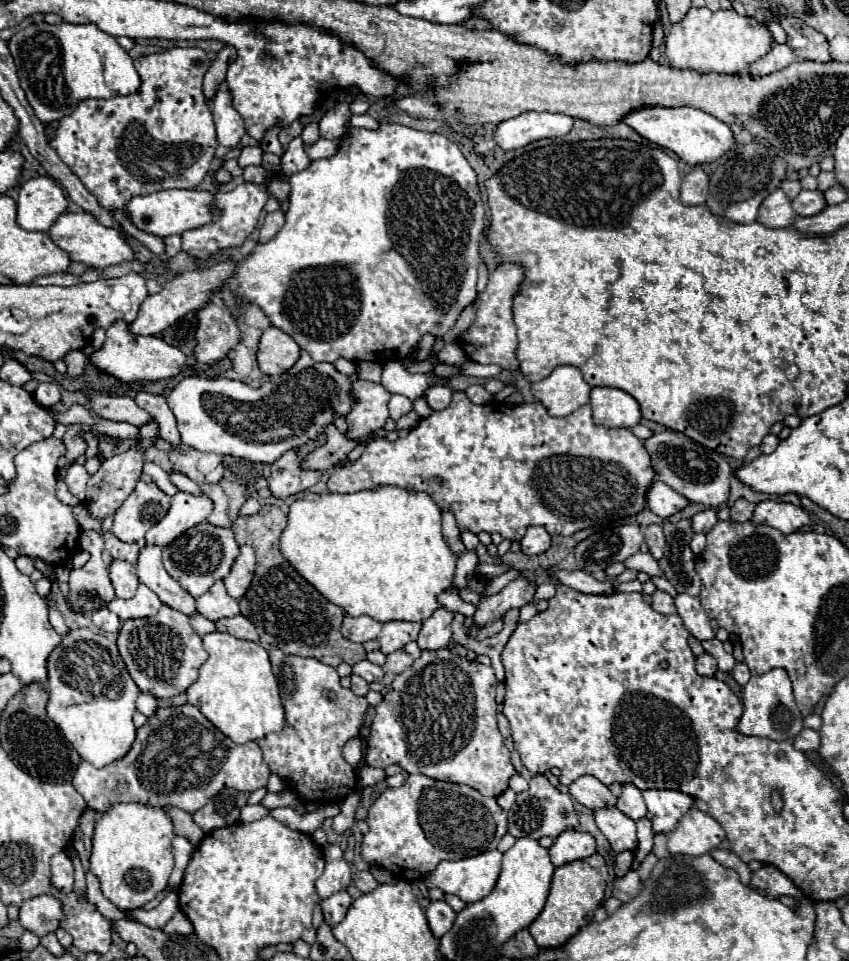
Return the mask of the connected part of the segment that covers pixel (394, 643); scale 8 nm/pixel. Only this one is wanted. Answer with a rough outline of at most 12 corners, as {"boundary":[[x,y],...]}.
{"boundary":[[385,622],[377,636],[391,654],[415,640],[419,622]]}

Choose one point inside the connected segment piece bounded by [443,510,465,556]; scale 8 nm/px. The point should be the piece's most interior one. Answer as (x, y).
(450, 531)

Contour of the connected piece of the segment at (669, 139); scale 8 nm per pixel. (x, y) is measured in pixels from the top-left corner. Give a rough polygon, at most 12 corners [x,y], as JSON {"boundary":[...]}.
{"boundary":[[643,106],[623,122],[689,166],[735,146],[733,132],[695,108]]}

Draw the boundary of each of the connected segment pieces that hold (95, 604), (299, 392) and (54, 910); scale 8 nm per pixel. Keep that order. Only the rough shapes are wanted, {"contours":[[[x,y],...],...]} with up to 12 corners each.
{"contours":[[[81,532],[89,562],[71,570],[69,602],[97,610],[115,598],[103,538]],[[301,358],[271,382],[183,378],[181,442],[273,464],[351,410],[351,382]],[[51,894],[19,908],[23,928],[43,936],[63,920],[63,902]]]}

